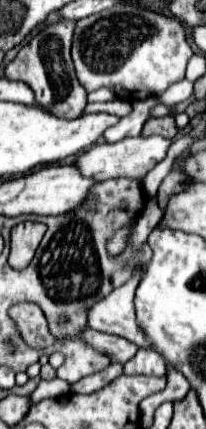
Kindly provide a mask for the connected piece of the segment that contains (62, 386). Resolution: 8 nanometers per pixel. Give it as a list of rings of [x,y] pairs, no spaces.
[[[56,377],[51,382],[39,382],[39,388],[31,394],[31,400],[33,400],[33,404],[37,404],[45,398],[59,398],[59,396],[65,396],[69,392],[70,384]]]

